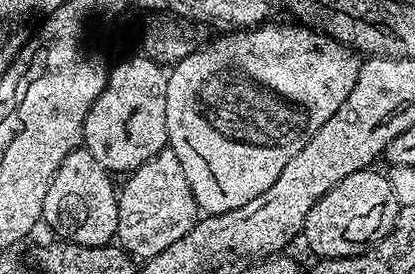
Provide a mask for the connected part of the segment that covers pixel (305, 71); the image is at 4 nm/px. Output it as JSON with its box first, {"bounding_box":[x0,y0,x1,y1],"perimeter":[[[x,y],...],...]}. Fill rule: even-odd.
{"bounding_box":[165,22,361,216],"perimeter":[[[268,22],[258,28],[220,35],[218,37],[220,40],[213,41],[208,48],[206,48],[206,46],[200,47],[193,54],[189,54],[189,58],[185,58],[180,64],[174,65],[174,67],[170,69],[167,78],[167,93],[165,94],[165,126],[167,127],[167,143],[177,154],[177,162],[181,162],[181,170],[185,170],[185,178],[189,182],[189,190],[193,190],[193,198],[195,199],[196,205],[198,205],[204,213],[212,216],[235,214],[243,209],[245,202],[253,202],[253,198],[257,198],[257,194],[265,194],[265,190],[269,190],[269,186],[273,186],[273,182],[277,182],[277,174],[281,174],[281,170],[285,170],[289,158],[293,158],[297,155],[301,150],[301,146],[305,146],[305,142],[309,142],[309,138],[313,138],[313,134],[317,134],[317,130],[321,126],[325,126],[325,122],[329,122],[329,118],[333,118],[333,114],[337,114],[337,110],[341,110],[341,106],[345,100],[349,98],[349,92],[353,90],[353,82],[357,82],[357,74],[359,73],[361,60],[354,48],[348,48],[346,44],[339,44],[334,38],[332,38],[332,36],[325,36],[322,32],[310,26],[300,26],[295,22],[290,23],[291,24],[274,24],[274,22]]]}

